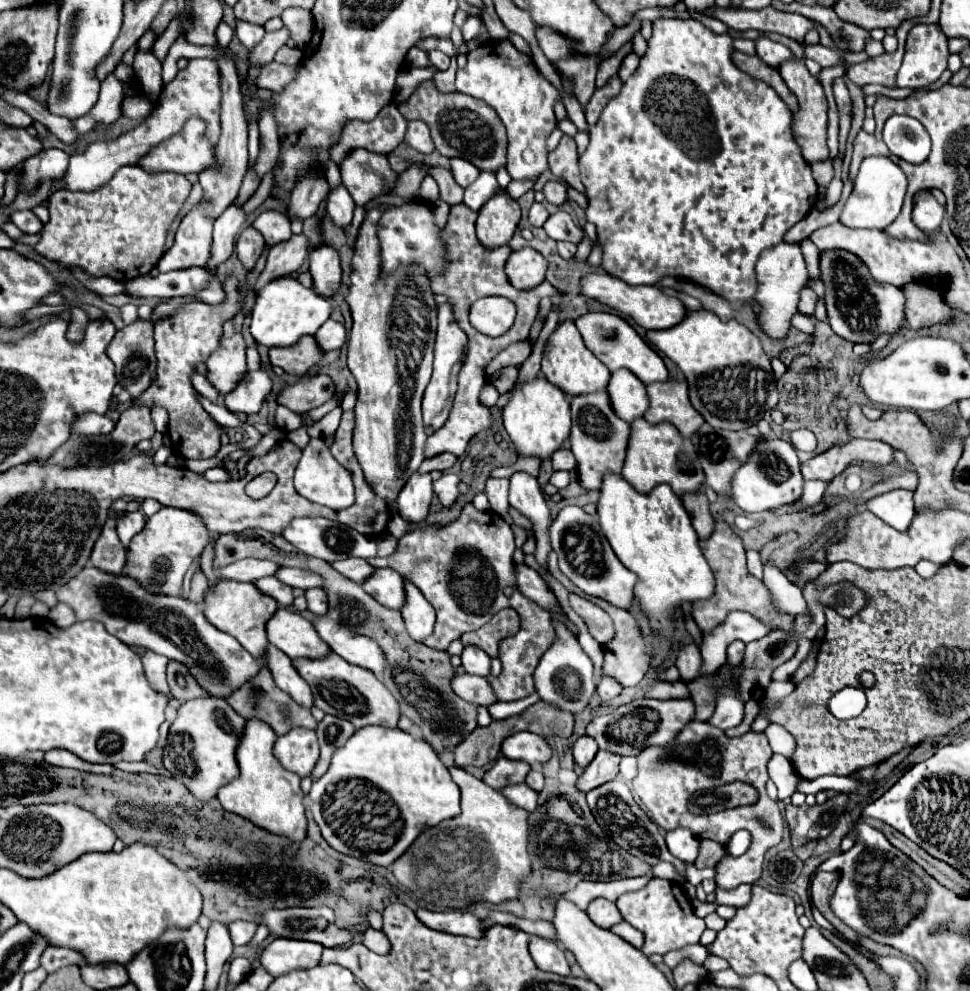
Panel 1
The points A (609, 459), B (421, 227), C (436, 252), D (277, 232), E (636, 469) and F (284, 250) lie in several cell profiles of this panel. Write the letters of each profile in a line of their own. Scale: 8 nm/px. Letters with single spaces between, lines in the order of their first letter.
A
B C
D
E
F

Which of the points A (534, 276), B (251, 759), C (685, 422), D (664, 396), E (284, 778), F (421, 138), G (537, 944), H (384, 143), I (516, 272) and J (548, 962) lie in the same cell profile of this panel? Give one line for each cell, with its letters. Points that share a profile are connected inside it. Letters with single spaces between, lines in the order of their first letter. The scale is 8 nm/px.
A I
B E
C D
F
G J
H

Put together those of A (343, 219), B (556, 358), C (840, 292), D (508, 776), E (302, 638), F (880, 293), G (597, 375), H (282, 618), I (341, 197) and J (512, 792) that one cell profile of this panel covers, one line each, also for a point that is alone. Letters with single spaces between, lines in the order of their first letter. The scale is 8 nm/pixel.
A I
B G
C F
D
E H
J

